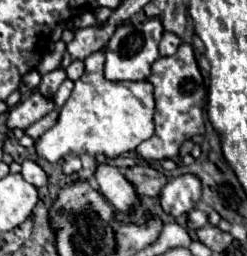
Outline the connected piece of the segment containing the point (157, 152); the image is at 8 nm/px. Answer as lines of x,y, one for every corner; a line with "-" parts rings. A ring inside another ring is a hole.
180,44
178,52
168,58
158,58
152,64
152,74
148,78
154,84
154,98
156,98
156,132
150,140
142,142
136,152
144,160
164,160
178,156
178,148
184,140
190,140
198,134
204,134
204,80
198,70
194,52
190,44

